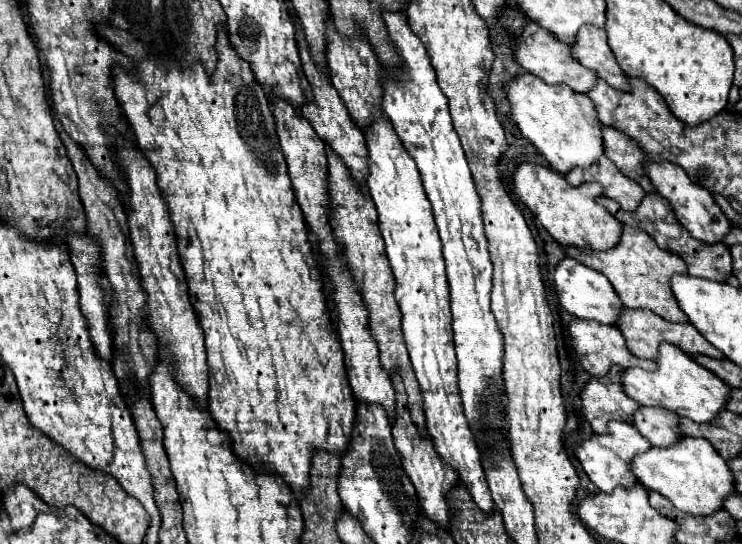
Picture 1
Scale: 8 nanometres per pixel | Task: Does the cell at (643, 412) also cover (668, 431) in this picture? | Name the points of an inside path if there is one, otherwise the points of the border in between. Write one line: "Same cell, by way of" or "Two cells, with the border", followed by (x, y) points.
Same cell, by way of (657, 420)

